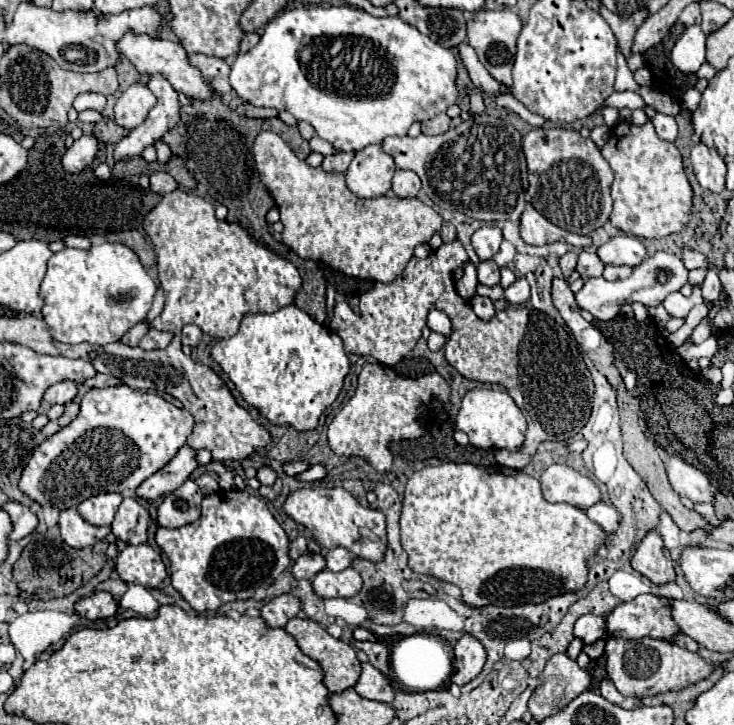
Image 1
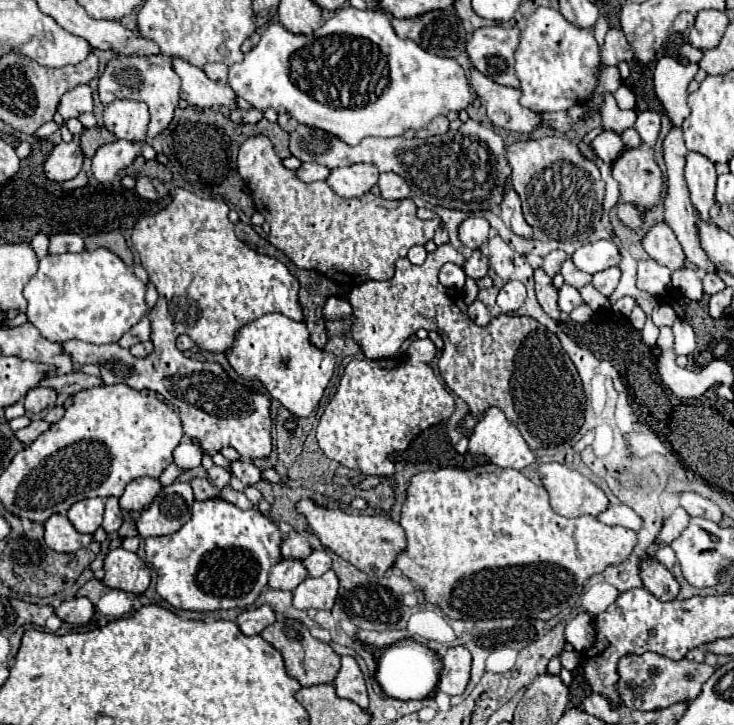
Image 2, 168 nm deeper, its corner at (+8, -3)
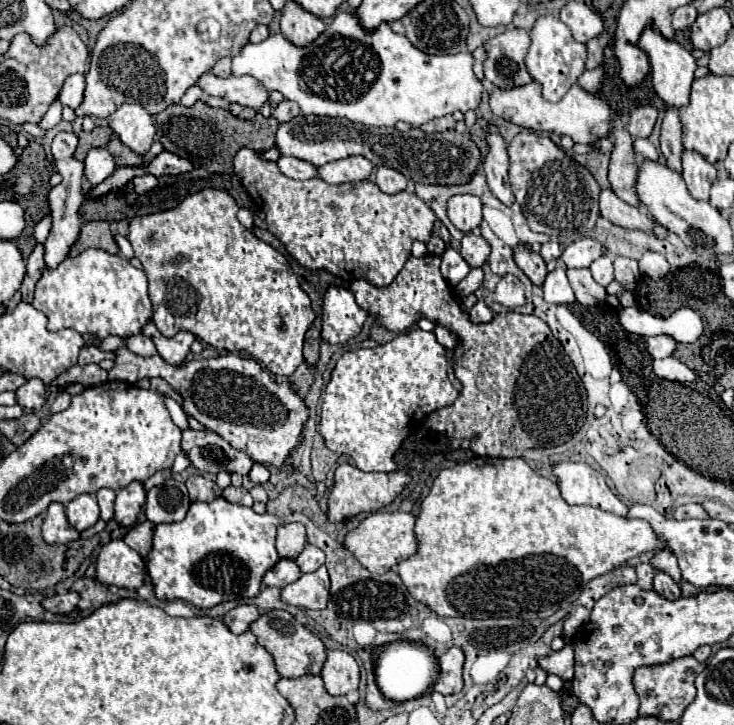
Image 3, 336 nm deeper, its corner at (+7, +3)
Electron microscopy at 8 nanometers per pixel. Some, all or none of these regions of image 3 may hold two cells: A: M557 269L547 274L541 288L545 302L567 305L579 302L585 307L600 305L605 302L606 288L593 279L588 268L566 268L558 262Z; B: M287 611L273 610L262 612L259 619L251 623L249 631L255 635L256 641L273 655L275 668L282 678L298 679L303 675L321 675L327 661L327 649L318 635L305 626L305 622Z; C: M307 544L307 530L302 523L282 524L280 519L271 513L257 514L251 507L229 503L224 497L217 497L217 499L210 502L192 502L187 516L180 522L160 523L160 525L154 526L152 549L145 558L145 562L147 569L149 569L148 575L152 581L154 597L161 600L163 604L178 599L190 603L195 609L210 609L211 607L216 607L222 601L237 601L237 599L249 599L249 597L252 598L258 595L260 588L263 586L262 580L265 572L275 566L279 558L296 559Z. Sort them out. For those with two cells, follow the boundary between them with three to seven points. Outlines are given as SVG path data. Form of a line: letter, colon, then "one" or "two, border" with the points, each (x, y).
A: two, border (566, 268), (565, 274), (576, 301)
B: one
C: two, border (281, 523), (276, 528), (275, 533), (275, 548), (280, 557)

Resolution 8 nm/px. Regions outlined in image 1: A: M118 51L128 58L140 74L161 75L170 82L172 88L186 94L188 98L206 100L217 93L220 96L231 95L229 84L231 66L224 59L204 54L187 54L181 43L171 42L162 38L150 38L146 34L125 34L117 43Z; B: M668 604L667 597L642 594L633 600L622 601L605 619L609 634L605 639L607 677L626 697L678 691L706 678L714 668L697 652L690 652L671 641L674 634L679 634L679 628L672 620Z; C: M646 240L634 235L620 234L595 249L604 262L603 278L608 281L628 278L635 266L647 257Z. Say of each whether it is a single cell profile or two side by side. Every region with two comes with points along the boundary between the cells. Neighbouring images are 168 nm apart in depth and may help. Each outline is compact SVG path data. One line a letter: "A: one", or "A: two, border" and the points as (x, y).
A: two, border (187, 54), (186, 58), (200, 72), (202, 79), (215, 92)
B: two, border (609, 636), (630, 638), (649, 636), (670, 641)
C: two, border (605, 265), (625, 264), (633, 268)

